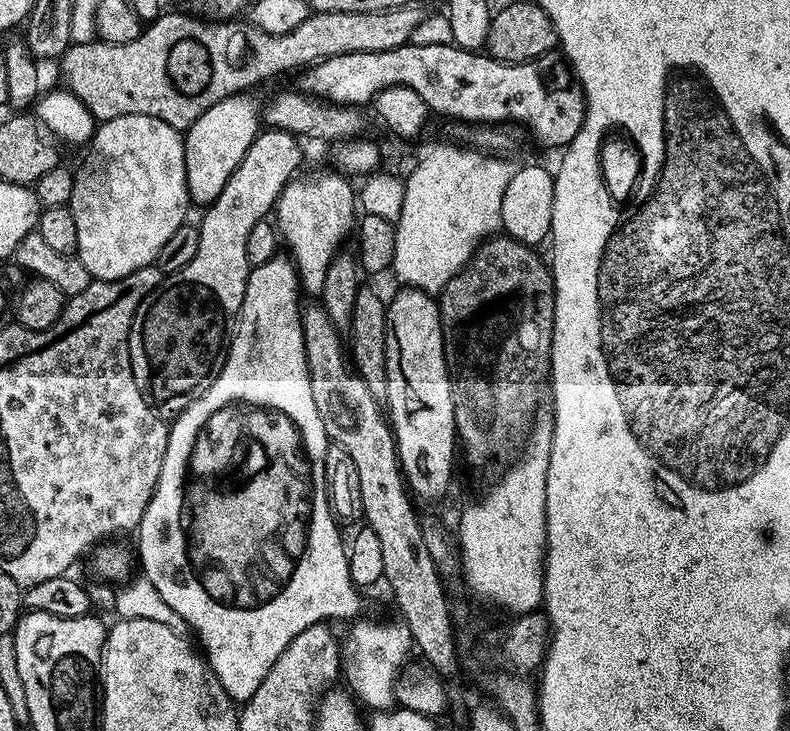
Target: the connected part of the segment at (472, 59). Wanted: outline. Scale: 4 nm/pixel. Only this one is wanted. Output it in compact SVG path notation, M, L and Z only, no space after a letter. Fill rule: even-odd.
M409 42L394 50L338 54L319 60L312 65L316 69L316 90L312 95L329 104L365 106L371 105L384 88L406 86L421 96L429 113L437 112L449 116L452 122L473 126L521 124L542 147L557 150L567 148L578 130L582 130L586 110L584 91L567 60L559 55L507 64L476 50L458 48L451 42L416 43Z

